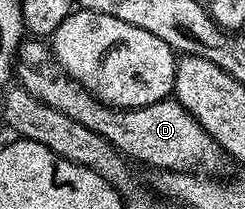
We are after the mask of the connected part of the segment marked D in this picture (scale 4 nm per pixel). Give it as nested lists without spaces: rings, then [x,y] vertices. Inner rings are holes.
[[[23,39],[16,57],[16,80],[28,94],[60,110],[60,114],[68,114],[68,118],[80,122],[80,126],[100,134],[131,161],[139,160],[150,168],[163,168],[161,171],[166,174],[212,174],[224,160],[224,153],[216,141],[177,100],[167,98],[143,108],[110,108],[101,104],[84,85],[56,69],[56,61],[41,39]]]

